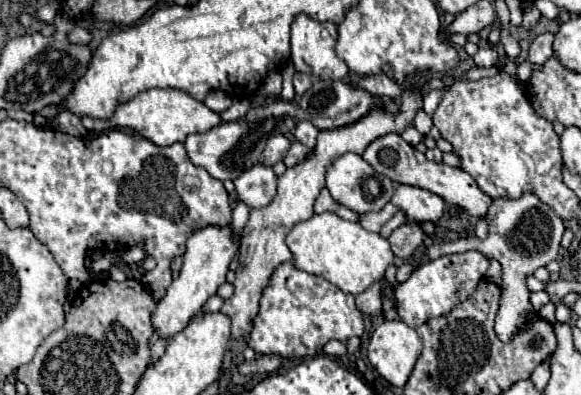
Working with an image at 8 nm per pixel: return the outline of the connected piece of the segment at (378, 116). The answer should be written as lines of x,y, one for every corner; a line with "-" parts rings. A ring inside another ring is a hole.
421,77
419,85
405,85
403,93
399,97
393,97
393,101
399,105
397,113
387,111
383,105
375,105
375,107
371,107
371,111
367,115
363,115
361,119
357,119
351,125
343,125
343,127
337,127
337,129
331,129
331,131
319,131
317,145
315,145
313,153
305,161
297,163
295,167
289,167
279,177
277,195
273,197
273,201
267,207
251,209
251,217
249,217
249,221
243,229
241,247
239,247
239,265
237,265
235,281
233,281
235,295
231,299
227,299
221,307
221,313
231,319
231,339
241,339
251,331
253,319
259,313
259,299
263,295
263,289
269,285
269,279
271,279
273,271
281,263
291,261
293,255
285,245
285,235
297,223
313,217
313,203
315,203
321,187
325,187
327,167
337,157
341,157
345,153
361,155
365,151
365,147
381,135
403,133
407,127
411,127
413,119
415,119
415,113
423,107
421,87
427,81
429,81
429,77

